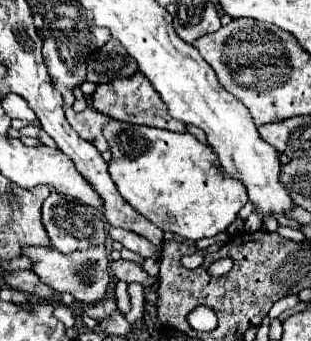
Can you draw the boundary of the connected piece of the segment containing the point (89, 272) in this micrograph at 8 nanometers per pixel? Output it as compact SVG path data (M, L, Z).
M24 246L22 256L30 258L30 270L52 290L68 292L82 304L96 304L104 300L106 288L110 282L108 274L108 254L104 246L90 246L86 250L76 250L74 254L62 254L56 248L42 248L42 246Z

